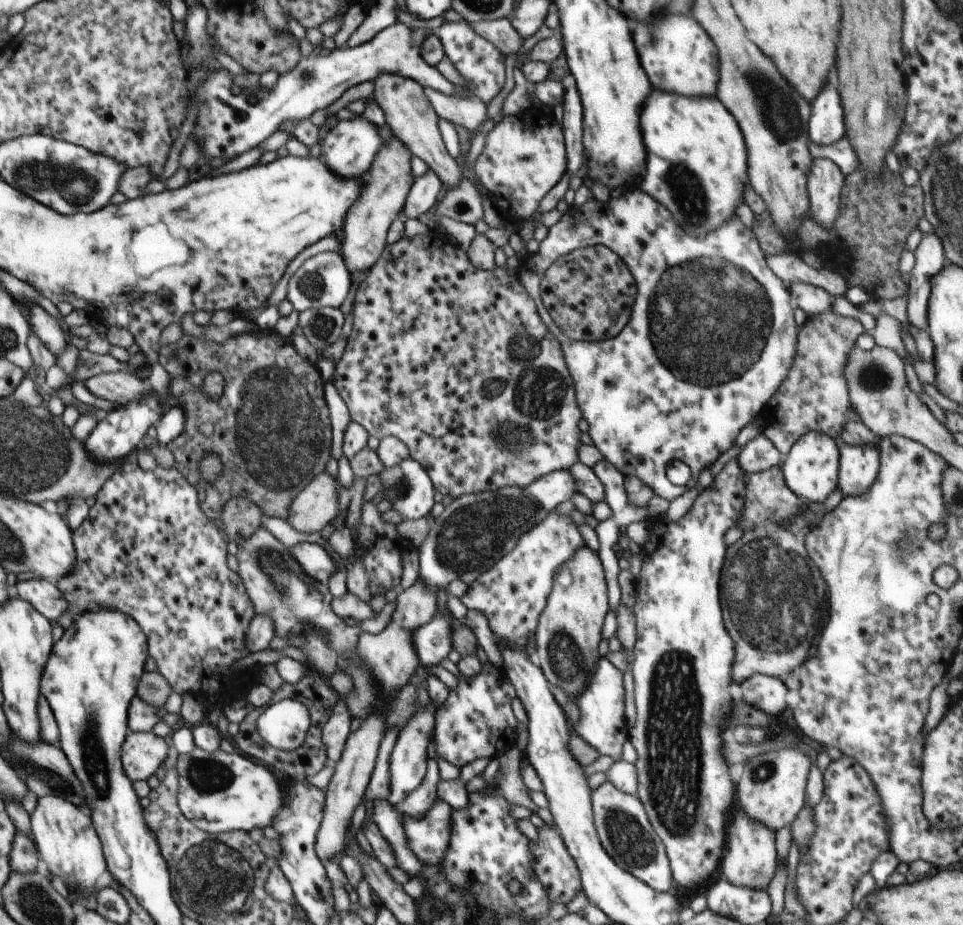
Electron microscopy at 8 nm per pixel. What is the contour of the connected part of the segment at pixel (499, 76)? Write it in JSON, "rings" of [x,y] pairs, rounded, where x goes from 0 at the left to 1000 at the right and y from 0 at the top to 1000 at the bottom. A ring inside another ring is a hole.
{"rings":[[[483,22],[476,24],[463,24],[454,31],[450,37],[457,41],[461,52],[462,59],[469,66],[469,69],[476,75],[480,84],[484,86],[484,93],[471,92],[471,104],[476,106],[492,105],[498,110],[508,112],[509,109],[517,103],[525,86],[525,63],[519,58],[519,54],[509,48],[507,43],[494,37],[488,26]]]}

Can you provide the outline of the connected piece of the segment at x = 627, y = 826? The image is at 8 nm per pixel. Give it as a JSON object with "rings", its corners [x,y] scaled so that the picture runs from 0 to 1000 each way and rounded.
{"rings":[[[633,845],[616,853],[613,863],[621,906],[633,928],[679,962],[694,964],[701,954],[692,917],[681,902],[665,863],[644,856]]]}

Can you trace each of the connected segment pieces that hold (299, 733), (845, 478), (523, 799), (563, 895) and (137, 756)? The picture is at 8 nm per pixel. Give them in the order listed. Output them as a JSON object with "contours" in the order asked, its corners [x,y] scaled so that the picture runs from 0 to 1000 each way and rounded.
{"contours":[[[[292,756],[281,759],[270,772],[267,789],[280,806],[304,811],[318,800],[322,783],[322,771],[314,759]]],[[[876,480],[871,486],[870,530],[876,537],[899,534],[914,510],[913,484]]],[[[534,806],[526,811],[517,821],[519,823],[519,839],[517,839],[516,853],[530,869],[545,871],[551,878],[560,874],[548,859],[549,852],[544,848],[540,837],[540,826],[543,813]]],[[[565,889],[564,894],[559,896],[559,907],[557,909],[548,908],[550,912],[550,925],[552,925],[552,938],[555,949],[567,960],[567,966],[571,971],[571,977],[590,977],[594,975],[594,971],[598,971],[598,966],[606,966],[602,951],[602,941],[596,932],[596,928],[592,925],[582,899],[574,896]]],[[[159,790],[134,794],[129,806],[130,836],[138,845],[153,844],[174,817],[174,804]]]]}

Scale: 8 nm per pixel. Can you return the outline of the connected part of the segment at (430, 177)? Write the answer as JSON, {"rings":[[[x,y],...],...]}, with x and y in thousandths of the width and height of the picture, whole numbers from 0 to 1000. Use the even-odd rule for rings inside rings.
{"rings":[[[449,183],[444,184],[440,190],[430,195],[430,199],[424,208],[424,214],[422,214],[422,223],[420,223],[420,227],[422,227],[426,237],[438,237],[443,232],[444,227],[451,224],[451,221],[454,221],[459,201],[457,192],[453,190],[453,186]]]}

